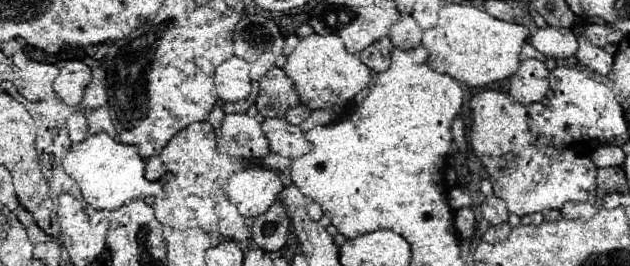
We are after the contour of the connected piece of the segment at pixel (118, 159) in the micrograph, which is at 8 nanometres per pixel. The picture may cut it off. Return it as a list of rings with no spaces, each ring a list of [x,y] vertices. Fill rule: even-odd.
[[[97,133],[85,141],[71,145],[63,157],[63,169],[69,177],[75,179],[81,191],[81,199],[101,211],[119,209],[135,197],[161,197],[163,185],[159,181],[149,181],[143,177],[145,159],[139,155],[137,147],[117,143],[107,133]]]

